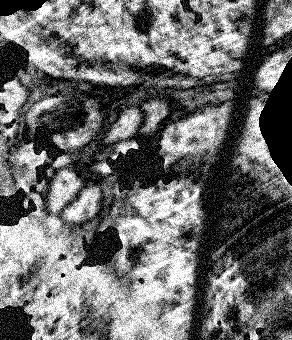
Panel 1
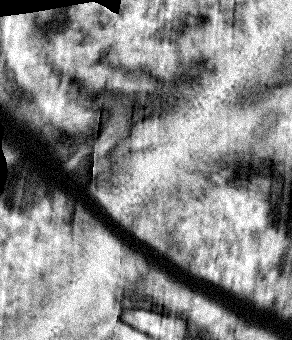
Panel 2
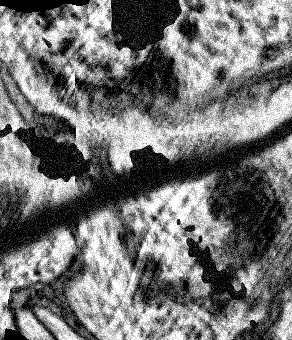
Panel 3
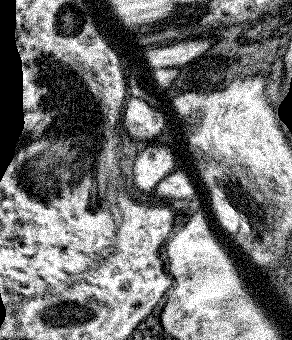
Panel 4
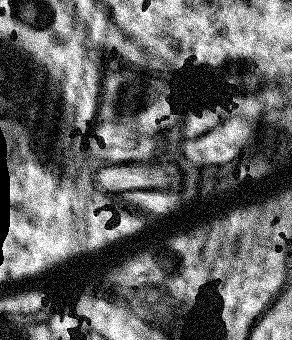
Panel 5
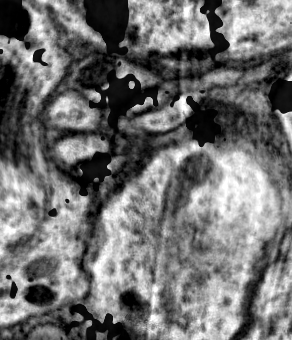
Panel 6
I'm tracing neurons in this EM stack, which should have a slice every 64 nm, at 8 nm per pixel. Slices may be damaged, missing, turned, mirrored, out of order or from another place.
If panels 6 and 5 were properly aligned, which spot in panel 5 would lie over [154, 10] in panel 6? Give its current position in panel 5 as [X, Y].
[197, 19]

